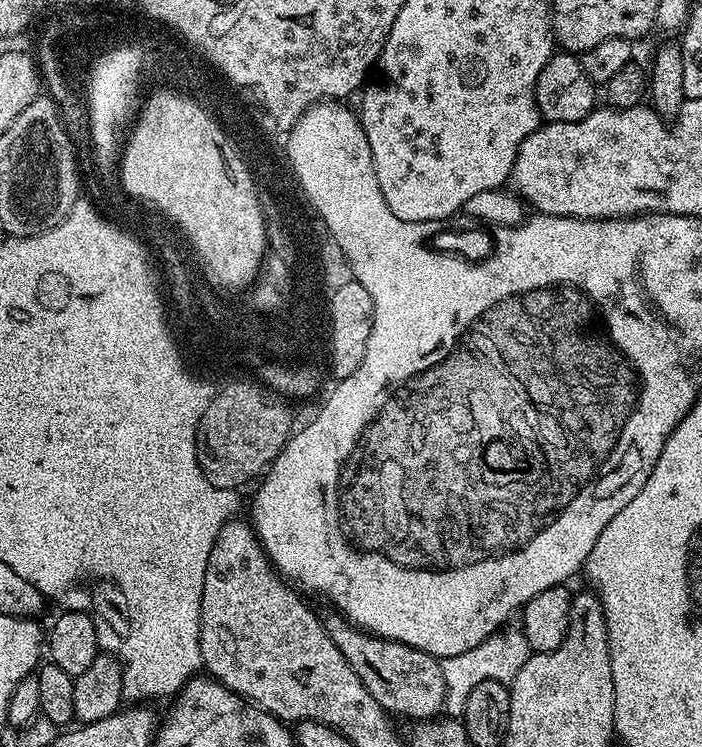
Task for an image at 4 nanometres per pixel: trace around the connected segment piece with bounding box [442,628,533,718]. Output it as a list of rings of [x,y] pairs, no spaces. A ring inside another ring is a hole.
[[[504,628],[494,634],[490,634],[482,642],[478,642],[478,646],[466,650],[466,654],[443,657],[442,678],[446,678],[444,712],[452,718],[463,717],[466,698],[470,694],[470,690],[474,690],[474,686],[478,686],[478,682],[482,682],[483,680],[493,680],[494,682],[502,682],[503,684],[511,685],[512,679],[518,674],[518,670],[522,670],[522,666],[528,661],[528,657],[531,656],[532,653],[532,647],[526,642],[523,632],[515,632],[514,630]]]

